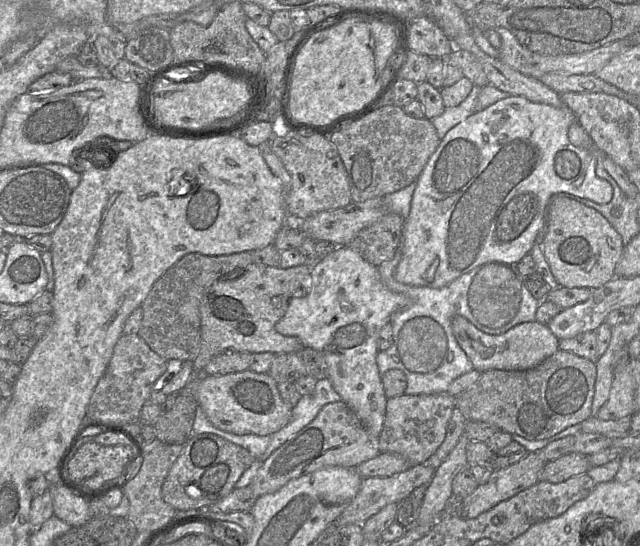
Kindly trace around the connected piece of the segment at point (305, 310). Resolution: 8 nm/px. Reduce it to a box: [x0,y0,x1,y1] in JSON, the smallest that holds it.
[275,245,408,440]

